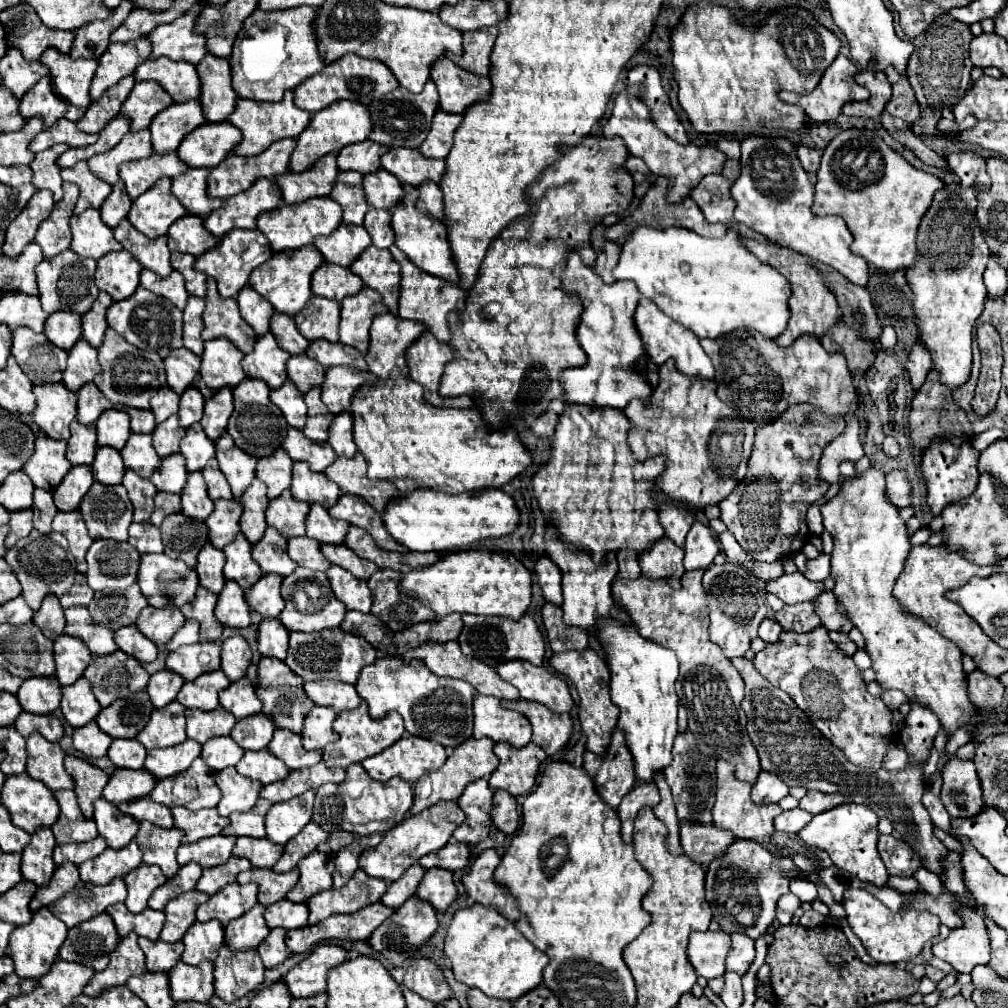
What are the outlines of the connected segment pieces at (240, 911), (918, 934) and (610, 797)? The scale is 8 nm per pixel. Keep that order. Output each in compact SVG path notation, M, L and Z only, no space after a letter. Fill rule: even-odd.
M233 882L225 888L219 890L219 894L213 894L209 902L201 904L197 908L197 920L207 922L207 920L219 920L223 926L231 922L233 918L243 916L249 908L257 904L257 886L253 882L249 884L239 884Z
M849 890L843 902L847 922L855 936L865 946L867 954L875 958L881 964L897 964L901 960L911 962L923 948L927 940L933 940L939 936L939 918L931 912L919 912L919 910L905 910L905 912L891 912L887 906L883 906L875 896L871 896L865 890Z
M621 730L613 732L605 756L585 752L583 768L593 778L593 784L603 802L609 804L613 810L619 806L621 798L635 786L633 756L627 750Z

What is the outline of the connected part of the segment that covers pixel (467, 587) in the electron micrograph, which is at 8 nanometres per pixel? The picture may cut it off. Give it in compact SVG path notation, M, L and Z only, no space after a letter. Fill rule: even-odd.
M469 550L469 552L451 552L443 554L441 560L433 566L427 568L417 568L411 572L403 574L401 588L407 592L413 592L415 598L429 606L439 618L459 612L459 614L481 614L481 616L507 616L507 618L521 618L525 610L531 604L531 574L529 570L513 556L513 554L499 554L499 552L479 552L479 550Z

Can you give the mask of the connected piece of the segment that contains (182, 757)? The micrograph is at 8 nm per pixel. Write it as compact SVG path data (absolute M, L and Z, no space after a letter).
M185 740L173 748L169 746L169 750L149 750L145 770L149 770L155 778L169 778L185 772L199 754L201 744L193 740Z

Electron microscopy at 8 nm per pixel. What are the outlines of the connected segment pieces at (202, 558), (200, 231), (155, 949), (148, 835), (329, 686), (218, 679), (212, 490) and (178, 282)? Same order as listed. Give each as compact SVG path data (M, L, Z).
M207 542L199 556L197 556L199 564L197 564L197 574L199 574L199 584L205 586L207 590L219 594L223 584L225 584L225 576L223 576L223 566L225 566L225 554L223 550L217 550L211 542Z
M185 214L169 228L169 250L201 256L207 250L219 246L219 238L209 234L203 226L203 218L197 214Z
M139 938L139 946L145 954L145 964L147 964L149 972L169 972L183 954L181 942L165 944L161 940L149 942L147 938Z
M141 822L137 830L137 844L143 852L145 864L155 864L163 870L167 878L173 878L179 870L175 860L175 850L181 846L183 834L177 828L157 828L151 822Z
M303 682L303 688L317 706L329 706L337 714L353 710L361 702L355 686L345 682Z
M221 670L205 672L195 680L185 682L177 694L177 700L187 708L215 710L219 708L219 692L225 690L229 684L229 678Z
M213 458L213 462L209 462L209 466L205 466L203 478L205 478L211 500L219 500L219 498L229 500L231 498L231 486L229 486L225 474L219 470L219 464L215 458Z
M143 270L141 272L141 286L147 290L153 290L155 294L171 300L179 310L185 308L187 302L187 290L185 290L185 278L179 272L171 272L169 278L161 278L157 274L153 274L151 270Z

